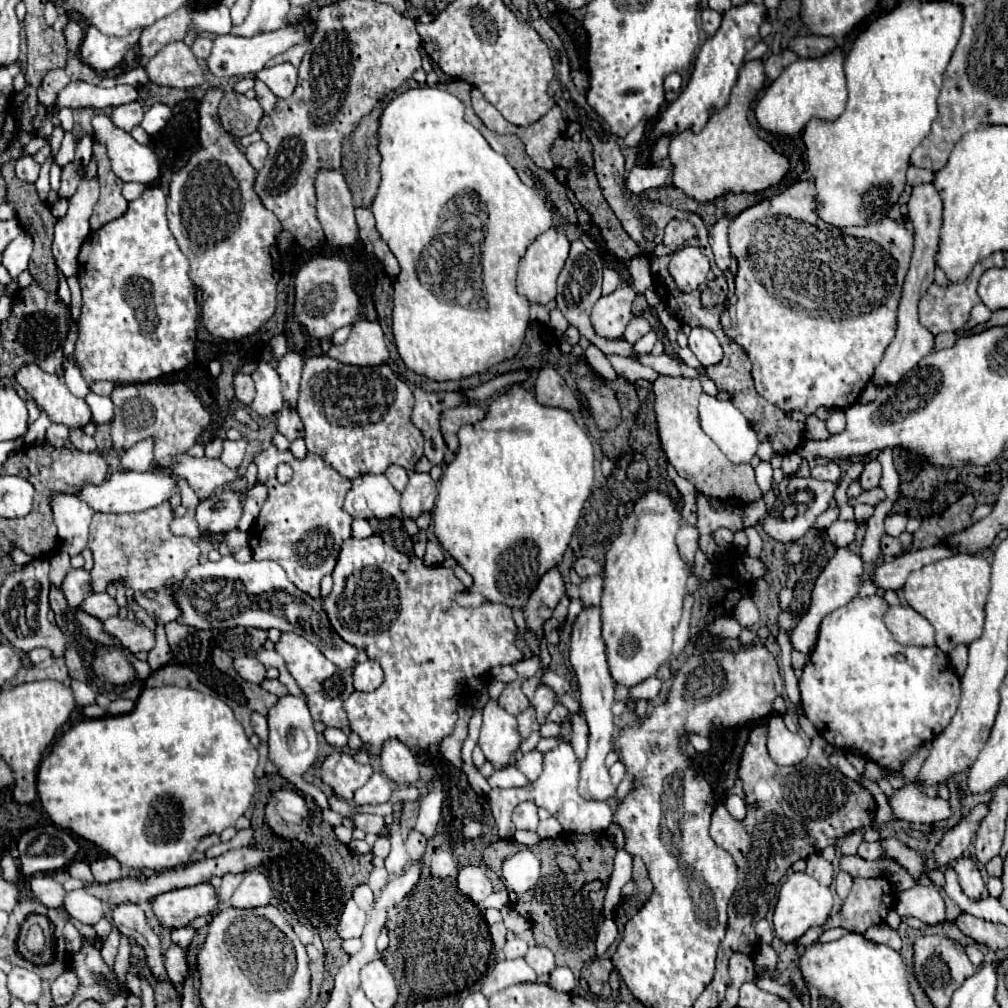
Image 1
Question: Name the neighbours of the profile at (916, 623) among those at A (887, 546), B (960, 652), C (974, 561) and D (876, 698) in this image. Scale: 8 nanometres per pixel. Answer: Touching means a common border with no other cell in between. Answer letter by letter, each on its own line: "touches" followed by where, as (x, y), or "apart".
A: apart
B: apart
C: touches (924, 617)
D: touches (896, 640)

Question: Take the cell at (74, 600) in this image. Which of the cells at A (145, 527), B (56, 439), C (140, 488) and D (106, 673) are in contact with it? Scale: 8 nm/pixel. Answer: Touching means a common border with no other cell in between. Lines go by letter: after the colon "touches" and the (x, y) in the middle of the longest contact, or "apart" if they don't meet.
A: touches (89, 582)
B: apart
C: apart
D: touches (66, 600)

